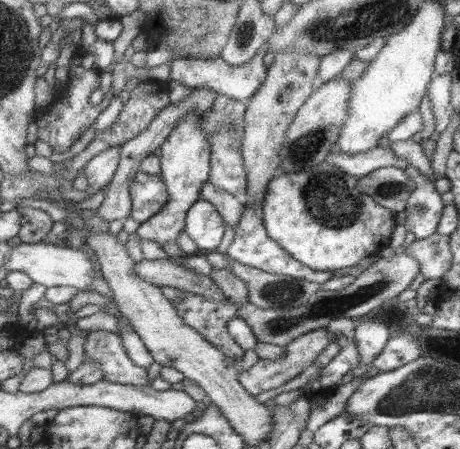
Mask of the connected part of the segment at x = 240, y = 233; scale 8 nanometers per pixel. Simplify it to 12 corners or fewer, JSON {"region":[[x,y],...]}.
{"region":[[244,204],[227,255],[255,269],[323,283],[267,234],[258,210]]}

